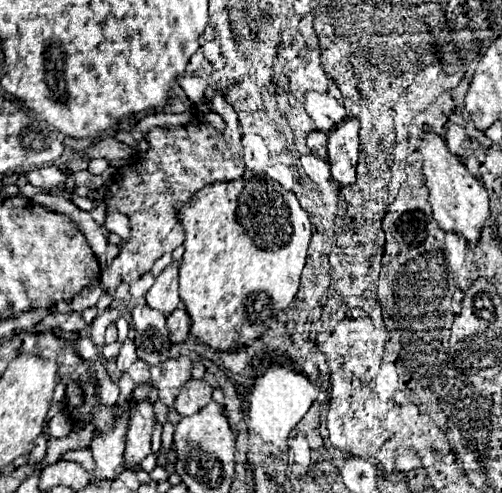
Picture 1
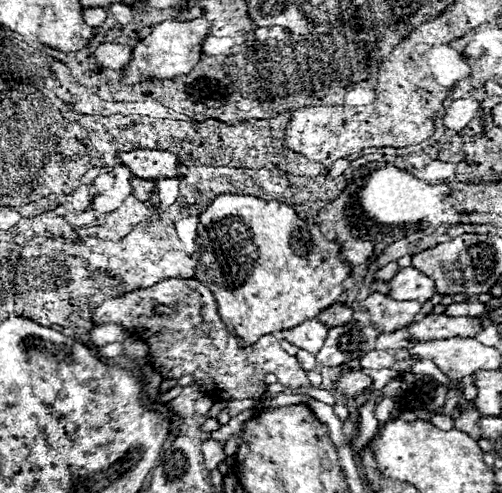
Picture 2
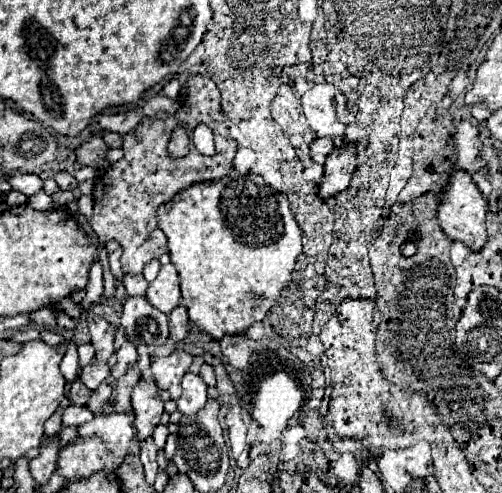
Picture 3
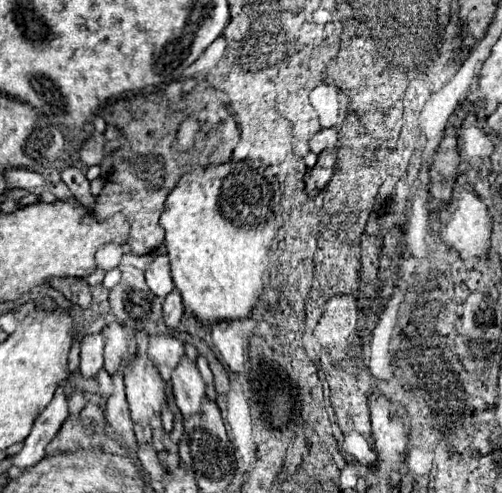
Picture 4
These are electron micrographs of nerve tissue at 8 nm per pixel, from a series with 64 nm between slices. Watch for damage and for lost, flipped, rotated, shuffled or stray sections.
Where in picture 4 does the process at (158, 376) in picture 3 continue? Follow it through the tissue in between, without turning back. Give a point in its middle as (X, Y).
(162, 349)

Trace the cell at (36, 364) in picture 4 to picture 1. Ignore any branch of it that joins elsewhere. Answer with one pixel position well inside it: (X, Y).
(6, 421)

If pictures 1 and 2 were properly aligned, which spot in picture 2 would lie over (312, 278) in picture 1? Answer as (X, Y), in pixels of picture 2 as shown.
(267, 187)

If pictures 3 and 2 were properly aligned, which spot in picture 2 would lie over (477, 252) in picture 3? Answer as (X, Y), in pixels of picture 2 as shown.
(218, 26)

